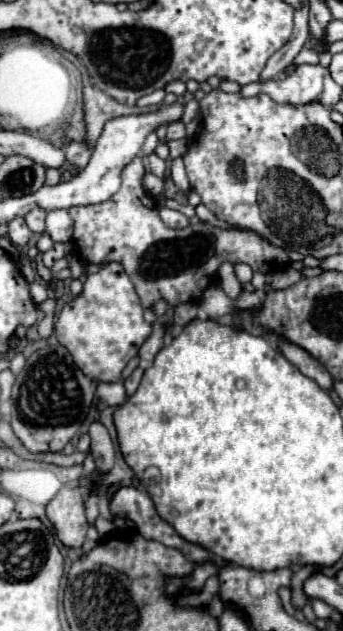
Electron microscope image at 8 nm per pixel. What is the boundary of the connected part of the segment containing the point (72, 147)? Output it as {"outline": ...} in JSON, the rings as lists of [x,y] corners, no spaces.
{"outline":[[[76,141],[66,143],[66,163],[74,165],[78,171],[82,171],[86,167],[88,159],[90,159],[90,151],[88,151],[86,143],[76,143]]]}

